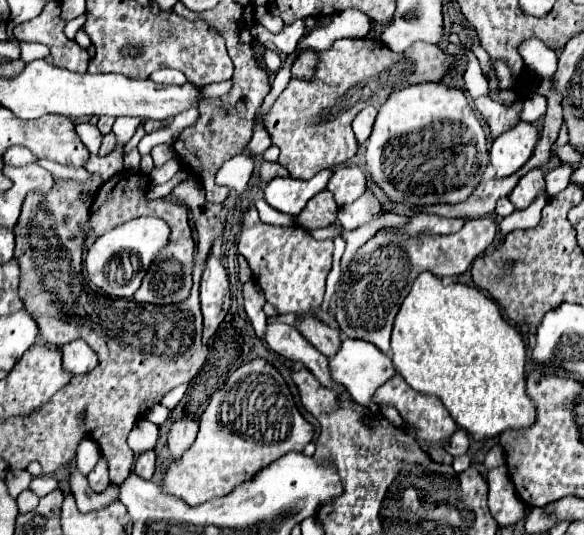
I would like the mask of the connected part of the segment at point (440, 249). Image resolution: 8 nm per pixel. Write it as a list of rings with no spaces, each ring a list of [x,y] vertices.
[[[476,218],[466,220],[464,228],[452,236],[436,236],[436,238],[414,238],[408,240],[404,234],[378,232],[364,246],[360,246],[346,268],[342,272],[344,282],[336,292],[336,322],[340,332],[348,338],[362,338],[372,342],[382,352],[390,352],[390,332],[392,322],[408,296],[414,280],[422,272],[432,272],[438,278],[460,276],[468,270],[478,254],[482,254],[496,238],[496,222],[492,218]]]

